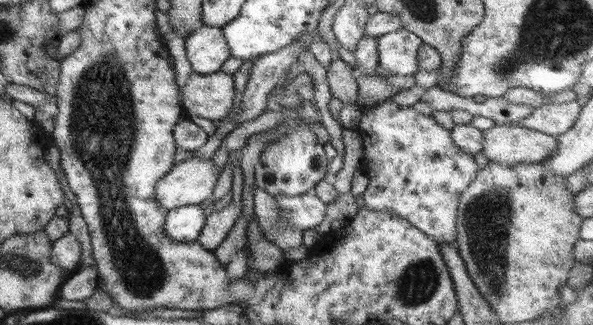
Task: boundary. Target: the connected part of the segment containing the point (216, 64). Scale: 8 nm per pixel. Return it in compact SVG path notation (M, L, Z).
M202 25L185 38L187 58L193 72L214 74L230 58L224 32L218 26Z

